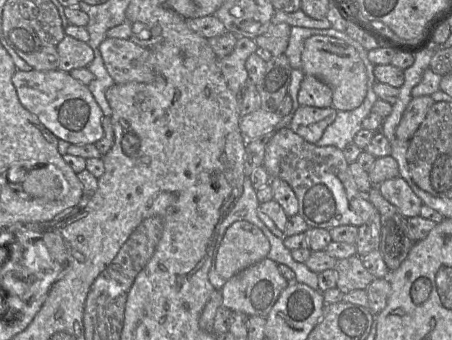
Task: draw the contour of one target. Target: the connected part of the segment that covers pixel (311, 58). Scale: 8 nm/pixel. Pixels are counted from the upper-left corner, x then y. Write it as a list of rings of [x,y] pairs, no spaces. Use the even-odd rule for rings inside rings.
[[[313,35],[306,39],[301,55],[301,69],[332,90],[332,107],[337,111],[350,111],[359,107],[367,93],[367,74],[358,52],[341,39]]]

